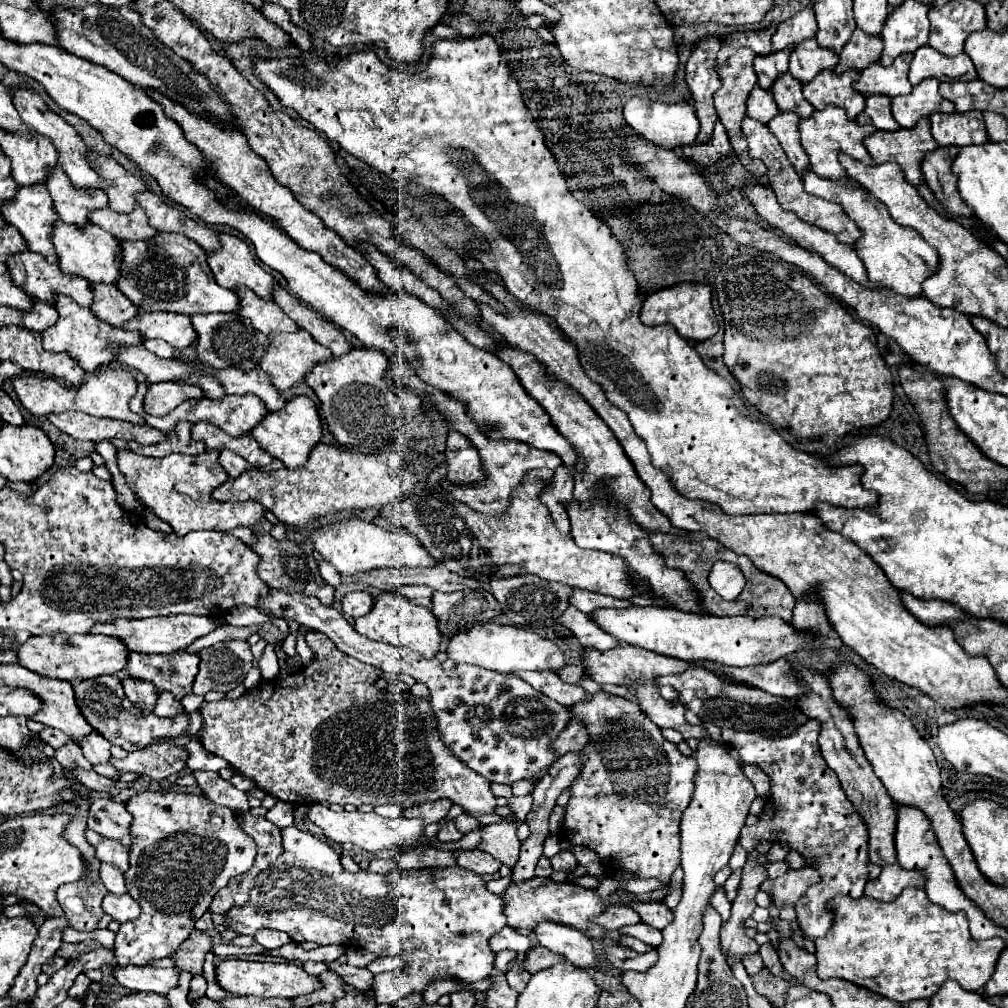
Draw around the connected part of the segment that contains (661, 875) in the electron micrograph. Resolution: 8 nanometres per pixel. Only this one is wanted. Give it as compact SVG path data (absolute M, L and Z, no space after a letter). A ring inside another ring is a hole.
M601 692L591 700L577 704L571 712L573 718L587 724L591 738L581 750L583 766L571 786L571 798L565 812L567 842L571 846L585 846L597 852L609 872L621 870L633 874L633 878L657 878L659 882L669 884L671 874L679 866L681 814L695 792L695 756L681 754L673 742L663 738L661 728L653 724L637 704L625 698Z

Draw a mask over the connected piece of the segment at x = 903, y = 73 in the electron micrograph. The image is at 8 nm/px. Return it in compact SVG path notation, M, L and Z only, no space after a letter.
M901 54L895 58L891 66L881 66L879 62L871 62L865 66L859 74L859 80L853 84L857 92L869 96L869 94L885 94L889 98L899 94L909 94L911 84L907 80L911 54Z

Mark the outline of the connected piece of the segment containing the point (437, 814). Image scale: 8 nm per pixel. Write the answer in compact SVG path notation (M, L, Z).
M435 800L435 802L425 802L425 804L417 804L405 810L405 816L417 816L423 818L425 824L431 822L439 822L441 818L447 816L447 812L451 810L453 802L451 800Z

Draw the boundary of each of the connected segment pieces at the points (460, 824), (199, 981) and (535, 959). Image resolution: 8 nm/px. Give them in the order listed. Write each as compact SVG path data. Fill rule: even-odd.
M459 814L459 816L455 818L455 826L457 826L461 832L471 832L471 830L475 830L475 828L479 826L479 822L477 822L473 816L469 816L469 814Z
M195 974L193 980L191 980L191 990L189 990L189 1000L195 1000L199 996L205 994L205 988L207 988L207 980L203 978L203 974Z
M535 946L535 948L529 950L527 958L523 960L523 968L529 970L531 974L535 974L535 972L545 970L545 968L549 968L549 966L553 966L553 964L559 964L559 962L563 962L563 960L565 960L565 958L563 958L561 954L555 954L555 952L551 952L551 950L547 950L545 946Z

